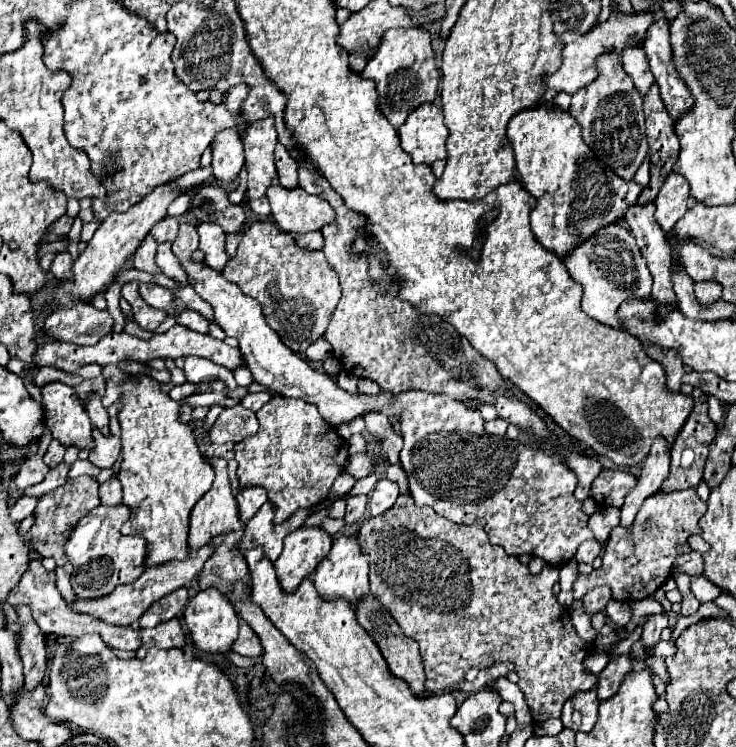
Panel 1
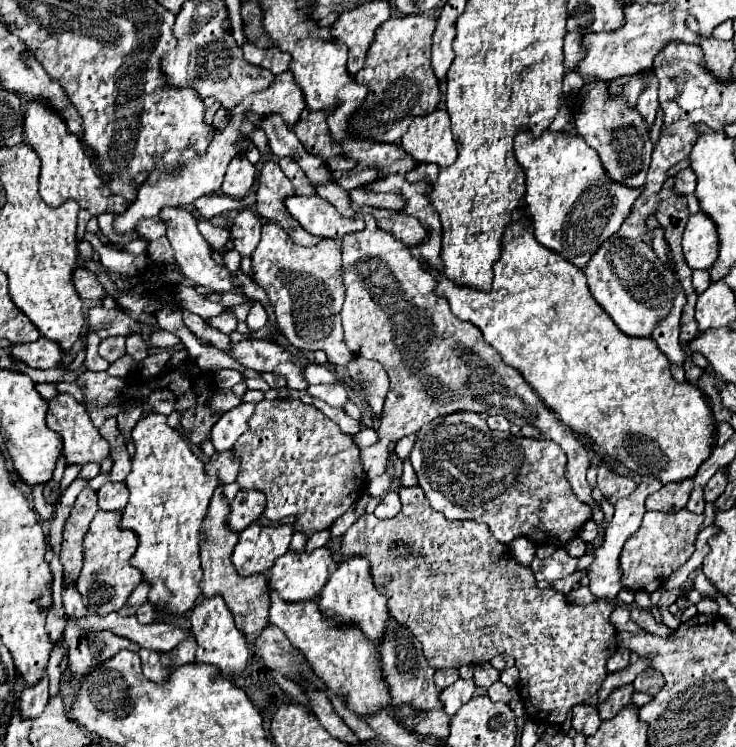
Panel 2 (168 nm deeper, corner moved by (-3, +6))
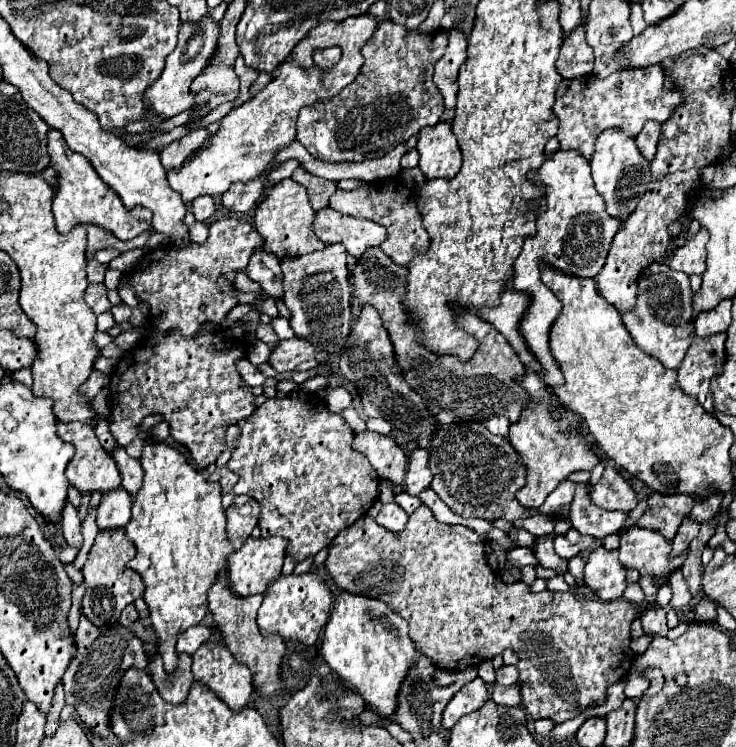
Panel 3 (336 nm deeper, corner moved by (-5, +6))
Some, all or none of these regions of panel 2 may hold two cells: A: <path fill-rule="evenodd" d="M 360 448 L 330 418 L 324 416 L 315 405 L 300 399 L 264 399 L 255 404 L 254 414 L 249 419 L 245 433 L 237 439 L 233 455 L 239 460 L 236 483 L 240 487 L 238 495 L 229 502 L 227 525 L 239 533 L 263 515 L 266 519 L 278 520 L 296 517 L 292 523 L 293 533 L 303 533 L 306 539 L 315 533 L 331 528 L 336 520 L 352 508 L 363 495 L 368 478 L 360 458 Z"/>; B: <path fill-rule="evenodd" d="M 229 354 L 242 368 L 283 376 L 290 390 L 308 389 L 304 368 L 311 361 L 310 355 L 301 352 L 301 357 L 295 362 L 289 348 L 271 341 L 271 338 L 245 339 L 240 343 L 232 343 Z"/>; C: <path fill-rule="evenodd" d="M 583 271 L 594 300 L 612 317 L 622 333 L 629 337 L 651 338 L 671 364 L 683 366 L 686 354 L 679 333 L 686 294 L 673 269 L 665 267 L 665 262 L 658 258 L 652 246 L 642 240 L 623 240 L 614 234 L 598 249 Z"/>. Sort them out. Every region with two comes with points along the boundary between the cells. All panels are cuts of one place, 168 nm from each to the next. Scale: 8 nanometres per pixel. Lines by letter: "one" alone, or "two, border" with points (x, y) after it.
A: two, border (240, 491), (259, 491), (265, 497), (263, 514)
B: one
C: two, border (678, 283), (669, 313), (652, 331), (651, 337)

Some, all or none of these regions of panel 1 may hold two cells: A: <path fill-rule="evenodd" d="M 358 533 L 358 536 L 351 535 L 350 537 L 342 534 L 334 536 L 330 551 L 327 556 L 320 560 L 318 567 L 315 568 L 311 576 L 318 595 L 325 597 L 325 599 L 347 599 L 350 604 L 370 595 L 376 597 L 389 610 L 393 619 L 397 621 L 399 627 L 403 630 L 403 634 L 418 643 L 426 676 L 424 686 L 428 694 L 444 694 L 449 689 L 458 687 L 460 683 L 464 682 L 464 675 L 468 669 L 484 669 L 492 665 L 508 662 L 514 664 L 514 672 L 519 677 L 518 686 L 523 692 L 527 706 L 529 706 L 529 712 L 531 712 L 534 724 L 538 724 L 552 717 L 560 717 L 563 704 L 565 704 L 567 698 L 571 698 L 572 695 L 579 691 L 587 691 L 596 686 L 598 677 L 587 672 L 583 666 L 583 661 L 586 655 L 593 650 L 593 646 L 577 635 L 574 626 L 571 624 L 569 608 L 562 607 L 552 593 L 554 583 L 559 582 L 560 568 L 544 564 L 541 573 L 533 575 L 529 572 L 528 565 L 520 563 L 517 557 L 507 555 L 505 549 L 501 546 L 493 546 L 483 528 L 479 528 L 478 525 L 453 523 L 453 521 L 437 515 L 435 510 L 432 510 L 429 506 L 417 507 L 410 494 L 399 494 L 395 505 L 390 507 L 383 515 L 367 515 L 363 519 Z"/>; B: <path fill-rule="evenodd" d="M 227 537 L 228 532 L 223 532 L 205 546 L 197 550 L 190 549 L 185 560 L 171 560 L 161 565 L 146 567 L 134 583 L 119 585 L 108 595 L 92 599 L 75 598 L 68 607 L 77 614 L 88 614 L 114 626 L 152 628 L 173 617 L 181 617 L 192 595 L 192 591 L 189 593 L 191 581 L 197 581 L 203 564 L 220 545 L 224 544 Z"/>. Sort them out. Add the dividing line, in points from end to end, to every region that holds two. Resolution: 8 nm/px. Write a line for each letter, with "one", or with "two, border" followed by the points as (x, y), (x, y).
A: two, border (358, 536), (360, 549), (369, 557), (368, 576), (371, 594)
B: two, border (189, 587), (187, 585), (180, 586), (159, 598), (138, 619), (138, 626)

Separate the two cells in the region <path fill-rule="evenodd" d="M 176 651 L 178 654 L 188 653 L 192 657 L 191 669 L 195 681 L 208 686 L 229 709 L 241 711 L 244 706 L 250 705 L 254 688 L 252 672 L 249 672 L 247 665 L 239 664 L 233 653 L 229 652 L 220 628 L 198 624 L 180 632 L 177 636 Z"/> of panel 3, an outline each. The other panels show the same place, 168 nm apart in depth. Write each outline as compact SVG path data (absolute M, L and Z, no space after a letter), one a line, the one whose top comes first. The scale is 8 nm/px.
M201 624L192 626L177 636L176 651L178 654L188 653L192 656L200 648L200 645L205 644L205 641L208 641L211 636L212 629L210 627Z
M217 626L212 627L212 636L200 645L194 655L192 655L192 674L195 681L209 687L222 702L228 705L229 709L241 711L244 706L249 706L251 702L251 694L253 693L252 672L249 672L247 665L239 664L233 653L229 652L228 646L225 644L224 635Z

